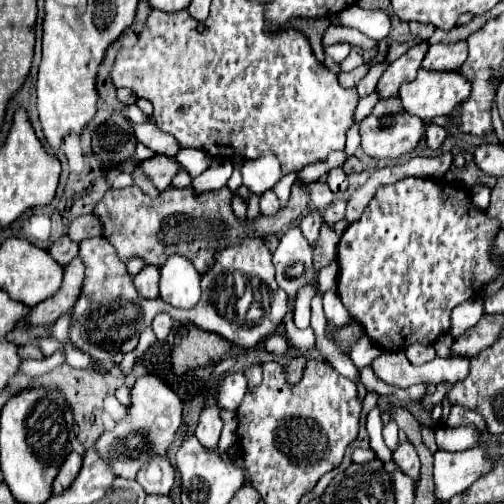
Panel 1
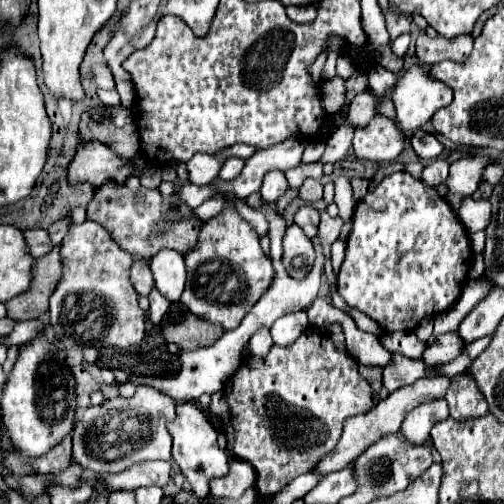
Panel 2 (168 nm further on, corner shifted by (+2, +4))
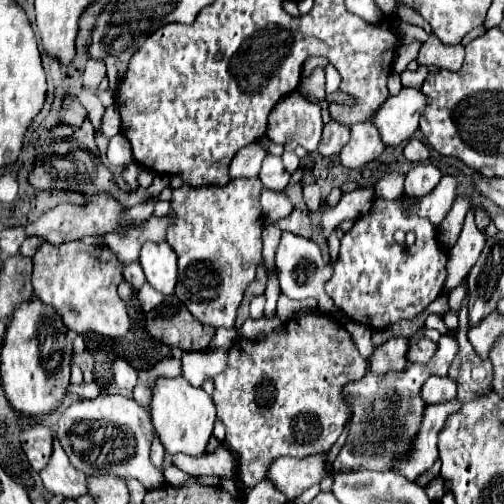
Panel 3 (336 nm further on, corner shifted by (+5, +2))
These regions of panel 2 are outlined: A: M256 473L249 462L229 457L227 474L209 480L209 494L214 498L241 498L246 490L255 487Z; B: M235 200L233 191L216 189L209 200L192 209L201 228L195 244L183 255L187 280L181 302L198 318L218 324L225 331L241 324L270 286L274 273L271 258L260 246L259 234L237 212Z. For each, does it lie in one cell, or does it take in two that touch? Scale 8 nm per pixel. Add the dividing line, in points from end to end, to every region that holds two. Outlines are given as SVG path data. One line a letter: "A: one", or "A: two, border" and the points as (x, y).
A: one
B: two, border (212, 196), (219, 195), (223, 199), (221, 209), (218, 213), (201, 223)

